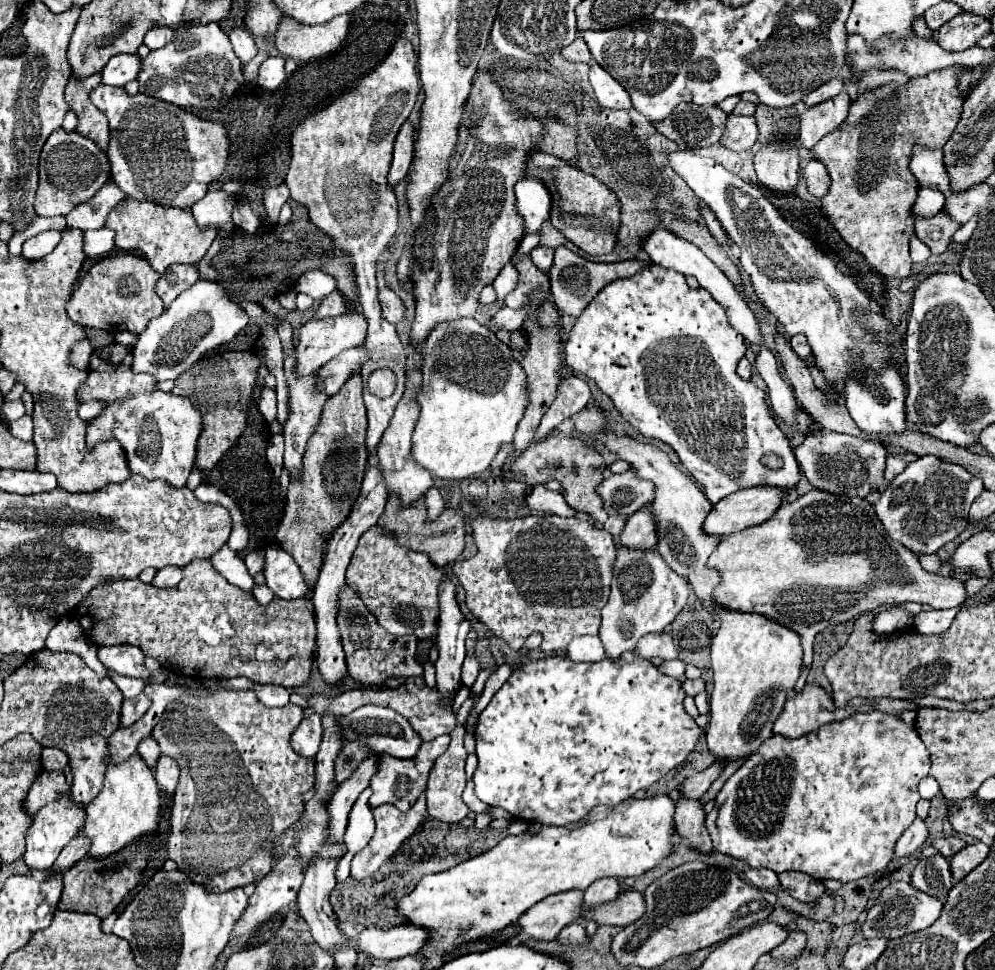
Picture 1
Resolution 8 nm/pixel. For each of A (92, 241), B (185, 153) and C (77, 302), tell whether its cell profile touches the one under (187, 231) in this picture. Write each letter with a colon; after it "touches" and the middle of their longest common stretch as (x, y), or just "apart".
A: touches (114, 235)
B: touches (156, 202)
C: touches (141, 255)

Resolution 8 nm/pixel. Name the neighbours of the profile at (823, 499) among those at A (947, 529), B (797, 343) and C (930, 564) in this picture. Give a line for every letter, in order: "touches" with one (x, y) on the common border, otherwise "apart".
A: touches (888, 533)
B: apart
C: touches (923, 568)

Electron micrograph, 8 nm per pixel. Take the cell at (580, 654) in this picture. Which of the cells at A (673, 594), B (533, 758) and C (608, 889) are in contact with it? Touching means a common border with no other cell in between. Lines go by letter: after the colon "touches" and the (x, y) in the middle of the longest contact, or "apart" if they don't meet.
A: touches (602, 645)
B: touches (581, 662)
C: apart

